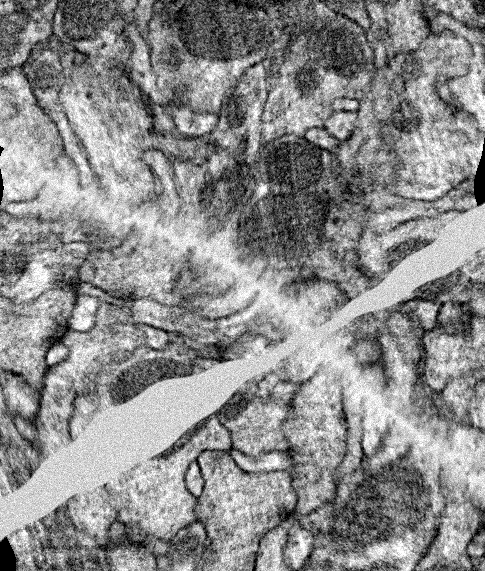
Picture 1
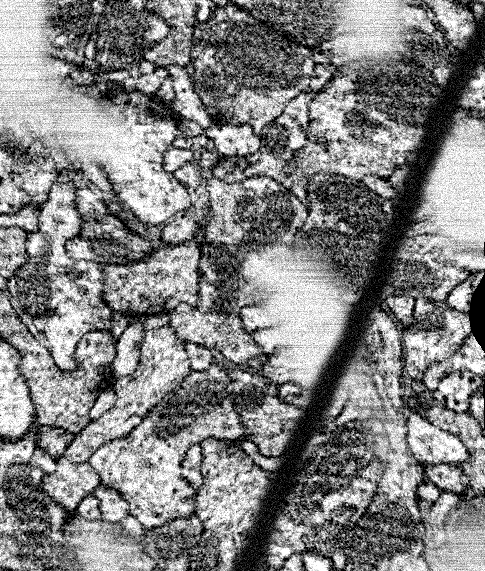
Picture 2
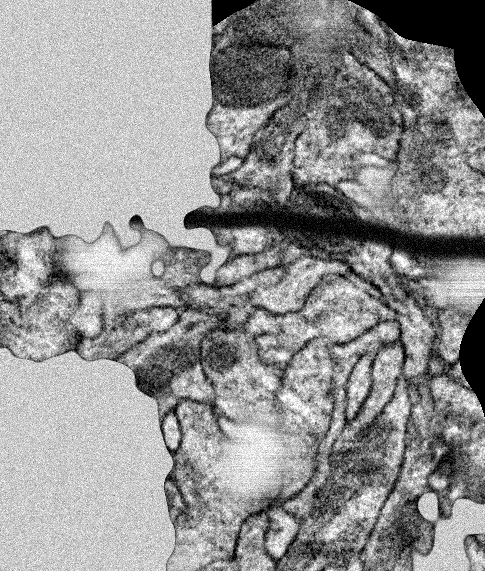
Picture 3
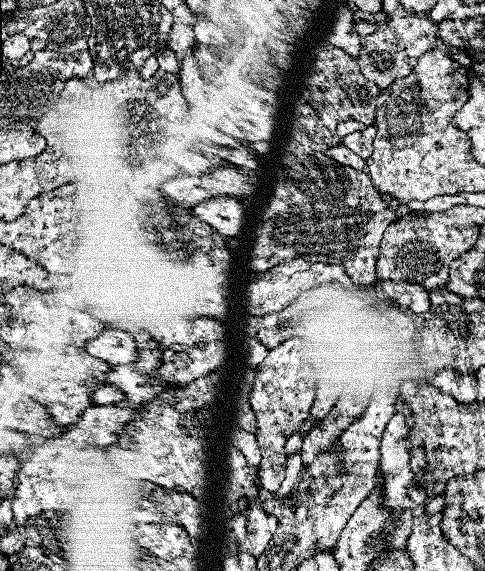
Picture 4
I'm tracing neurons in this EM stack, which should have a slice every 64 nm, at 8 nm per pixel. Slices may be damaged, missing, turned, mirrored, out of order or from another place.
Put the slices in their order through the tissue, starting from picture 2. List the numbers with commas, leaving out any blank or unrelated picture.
2, 1, 3, 4

